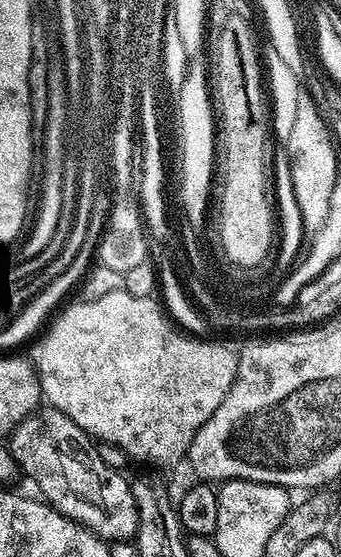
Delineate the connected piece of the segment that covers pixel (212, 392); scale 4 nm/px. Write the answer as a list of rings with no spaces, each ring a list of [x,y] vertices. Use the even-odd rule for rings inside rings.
[[[123,290],[105,294],[104,297],[97,298],[95,301],[79,299],[75,303],[68,305],[62,313],[59,311],[36,340],[38,345],[34,348],[32,363],[38,372],[38,381],[42,387],[45,403],[51,408],[60,410],[60,414],[72,418],[72,422],[76,422],[76,426],[80,426],[80,430],[84,430],[87,436],[98,442],[103,440],[106,444],[115,444],[120,451],[127,452],[132,459],[139,460],[142,464],[155,464],[156,467],[162,468],[165,464],[176,463],[181,456],[183,459],[189,453],[192,438],[200,430],[200,426],[204,426],[204,422],[208,422],[208,418],[212,418],[216,406],[220,406],[220,402],[224,402],[224,398],[236,378],[238,359],[235,349],[226,344],[217,348],[206,348],[208,344],[206,341],[202,344],[199,342],[194,344],[198,337],[179,330],[175,322],[164,311],[163,305],[154,296],[132,298],[132,294]]]

